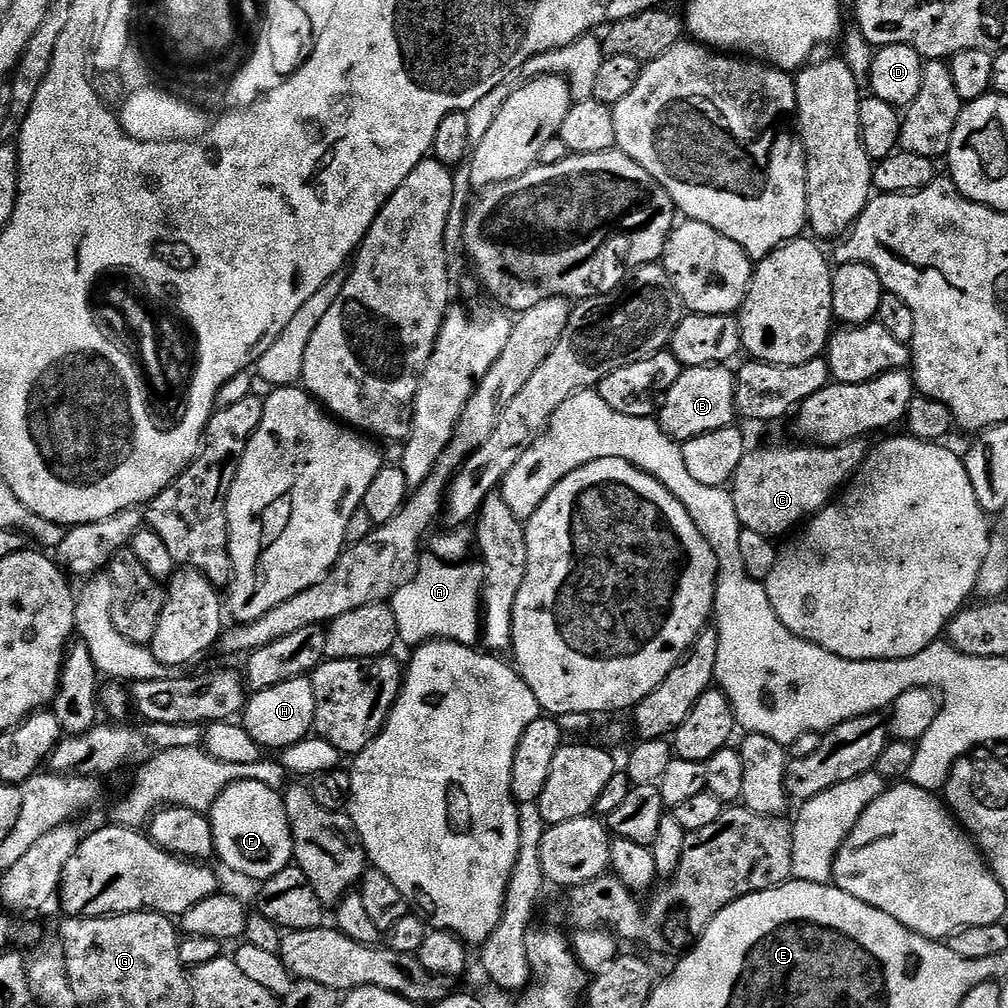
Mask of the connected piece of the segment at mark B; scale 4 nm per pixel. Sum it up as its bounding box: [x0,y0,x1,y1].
[658,364,737,442]

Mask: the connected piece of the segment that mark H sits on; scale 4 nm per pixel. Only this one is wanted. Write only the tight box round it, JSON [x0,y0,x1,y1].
[242,676,316,750]

